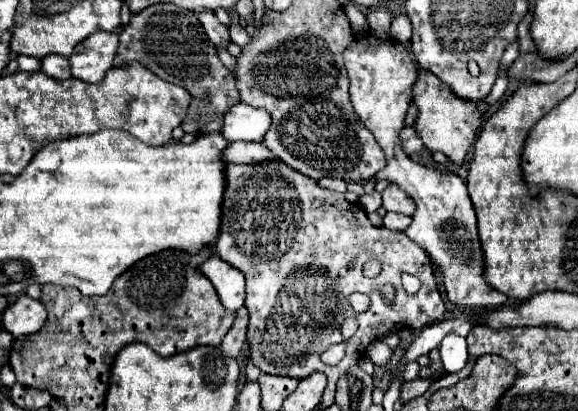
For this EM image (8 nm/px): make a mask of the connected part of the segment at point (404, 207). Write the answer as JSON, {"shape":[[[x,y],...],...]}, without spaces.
{"shape":[[[389,185],[385,191],[383,191],[383,207],[387,209],[387,211],[395,211],[395,213],[403,213],[403,215],[413,215],[413,211],[415,211],[415,203],[413,203],[413,199],[407,195],[407,193],[403,193],[397,185]]]}

